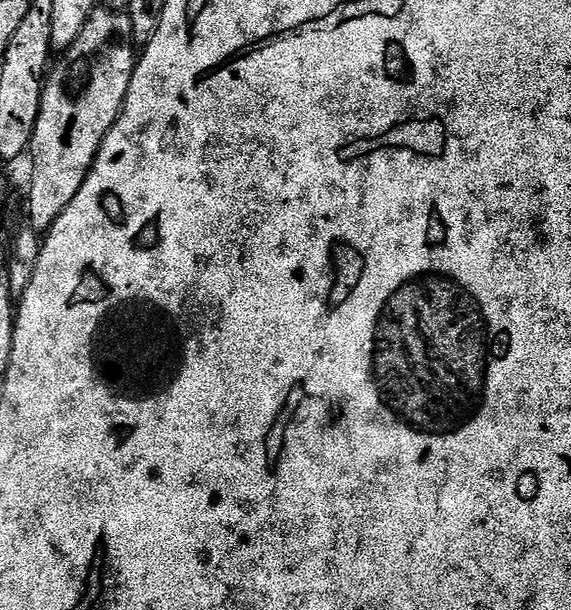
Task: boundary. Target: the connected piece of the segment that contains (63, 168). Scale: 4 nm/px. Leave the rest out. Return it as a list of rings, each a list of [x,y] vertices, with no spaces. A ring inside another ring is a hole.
[[[98,6],[82,26],[82,34],[74,38],[69,48],[63,49],[60,61],[51,65],[43,81],[44,93],[40,103],[38,122],[30,145],[32,156],[32,181],[28,184],[28,220],[27,223],[37,234],[47,233],[54,222],[74,202],[74,194],[82,190],[92,163],[96,160],[98,150],[106,134],[120,117],[126,94],[130,90],[132,71],[136,68],[137,49],[132,39],[132,27],[127,11]]]

